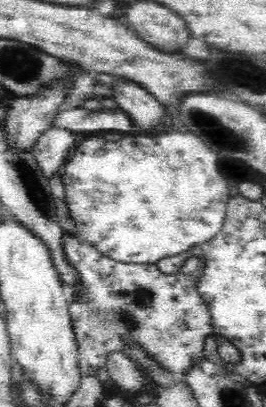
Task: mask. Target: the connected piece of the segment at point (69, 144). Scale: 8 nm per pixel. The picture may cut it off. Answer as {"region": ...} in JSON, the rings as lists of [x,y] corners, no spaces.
{"region":[[[50,127],[33,144],[31,151],[37,160],[37,164],[39,164],[39,168],[43,170],[45,178],[57,174],[59,167],[68,161],[75,150],[75,143],[77,143],[75,136],[69,130]]]}

